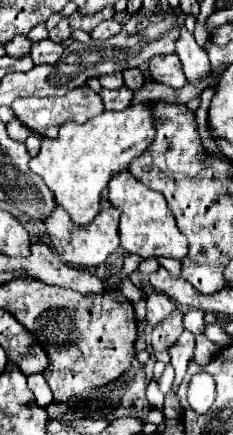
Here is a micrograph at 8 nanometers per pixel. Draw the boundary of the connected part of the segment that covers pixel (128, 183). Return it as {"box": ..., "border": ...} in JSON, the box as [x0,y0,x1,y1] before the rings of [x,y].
{"box":[109,172,187,260],"border":[[[129,172],[115,174],[109,182],[109,202],[121,210],[121,224],[119,224],[119,236],[121,236],[121,248],[129,254],[137,254],[143,258],[149,256],[167,256],[175,260],[183,260],[187,254],[187,240],[177,230],[173,212],[167,206],[167,200],[163,194],[147,188],[139,180],[135,180]]]}

